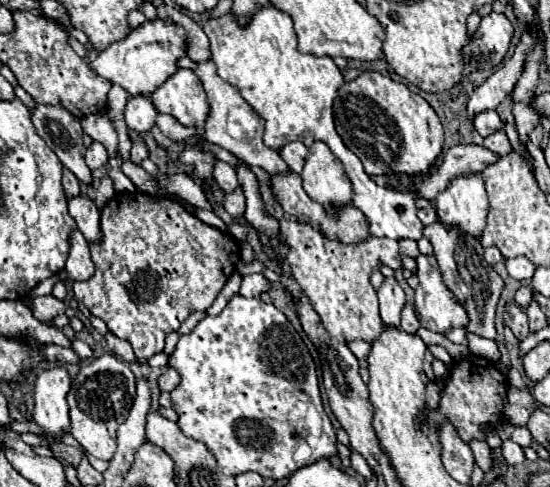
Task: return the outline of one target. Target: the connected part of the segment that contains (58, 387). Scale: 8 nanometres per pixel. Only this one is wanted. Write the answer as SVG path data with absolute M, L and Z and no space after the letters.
M53 366L43 370L35 380L35 408L33 408L33 420L43 430L49 430L45 440L55 442L63 432L69 432L69 406L67 406L67 392L71 386L71 376L65 366Z

